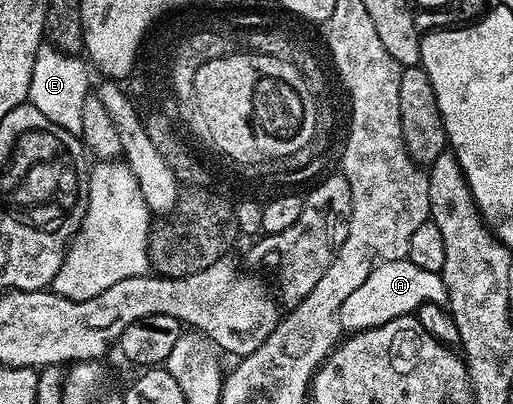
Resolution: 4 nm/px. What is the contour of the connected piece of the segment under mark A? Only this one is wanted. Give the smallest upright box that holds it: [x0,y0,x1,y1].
[340,260,447,333]

